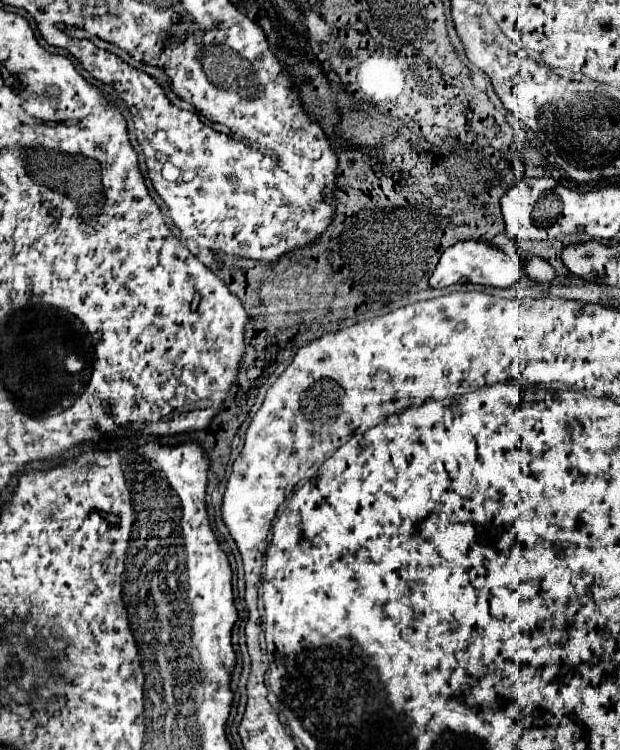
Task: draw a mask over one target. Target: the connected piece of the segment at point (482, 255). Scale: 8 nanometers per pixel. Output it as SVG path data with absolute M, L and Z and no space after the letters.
M461 241L447 251L443 251L429 285L431 287L447 287L453 283L475 283L485 287L499 287L509 289L521 279L521 267L517 267L511 257L507 257L503 251L483 243L483 241Z

